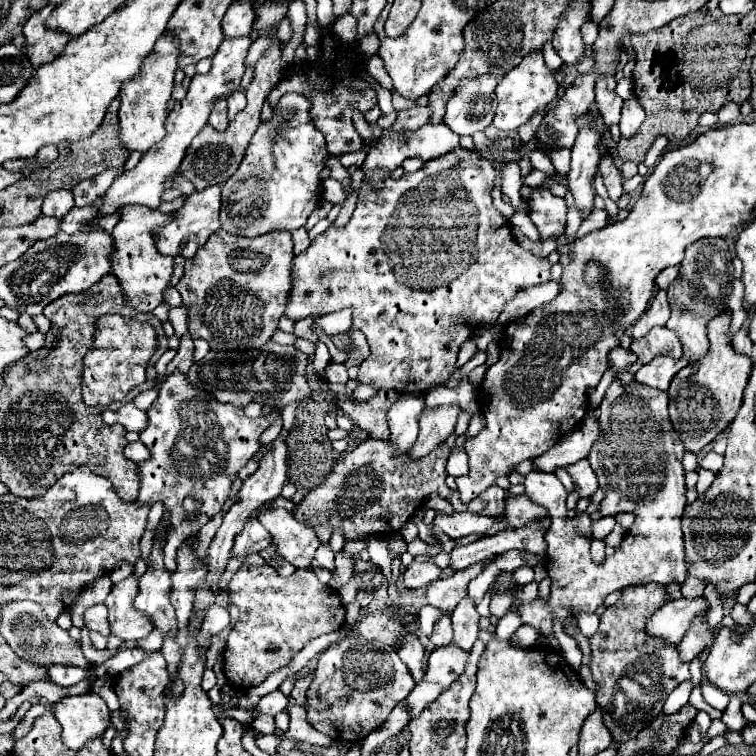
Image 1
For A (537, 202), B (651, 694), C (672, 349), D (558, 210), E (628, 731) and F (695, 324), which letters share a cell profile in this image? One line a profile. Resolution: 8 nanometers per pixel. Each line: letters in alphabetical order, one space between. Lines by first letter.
A D
B E
C
F

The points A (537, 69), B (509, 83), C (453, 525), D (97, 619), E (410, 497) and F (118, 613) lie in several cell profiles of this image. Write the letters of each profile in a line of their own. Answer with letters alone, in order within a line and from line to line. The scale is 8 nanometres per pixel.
A B
C
D
E
F

